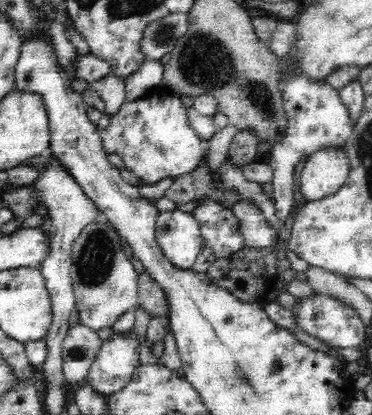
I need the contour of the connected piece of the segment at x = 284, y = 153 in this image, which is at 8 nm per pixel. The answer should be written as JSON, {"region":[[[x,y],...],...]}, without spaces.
{"region":[[[296,76],[287,81],[283,90],[283,108],[287,115],[287,126],[285,136],[272,144],[268,166],[273,170],[273,181],[275,210],[280,220],[285,219],[294,205],[293,183],[295,168],[306,157],[316,153],[323,146],[345,147],[351,131],[353,121],[348,114],[348,108],[339,96],[339,91],[330,86],[326,80],[314,83],[306,79],[306,76]]]}

